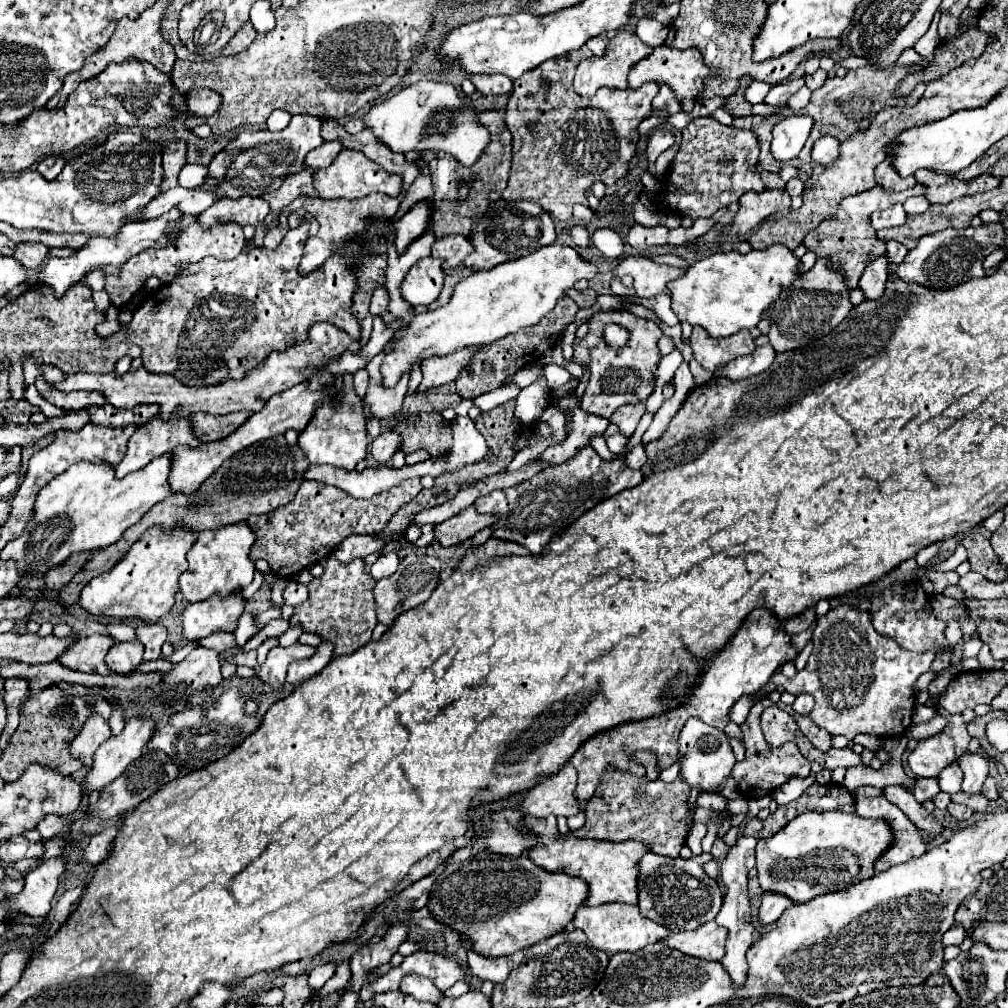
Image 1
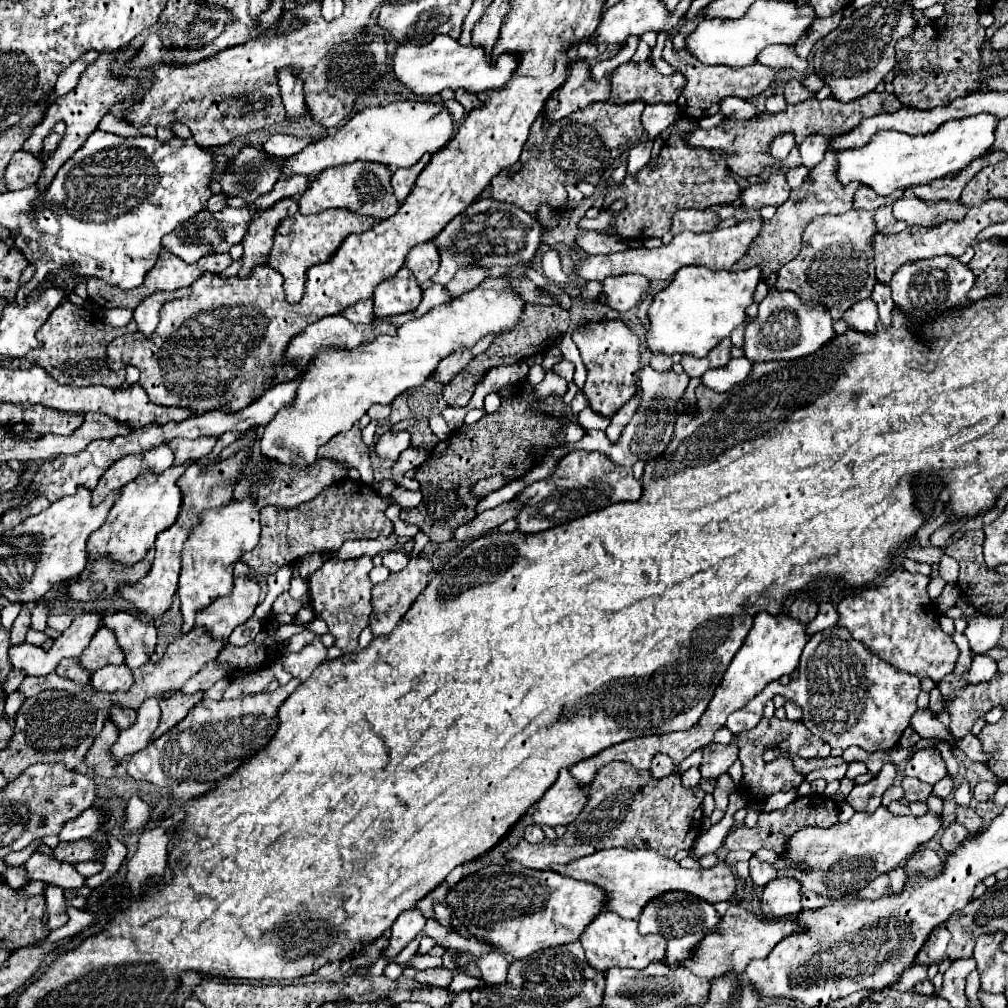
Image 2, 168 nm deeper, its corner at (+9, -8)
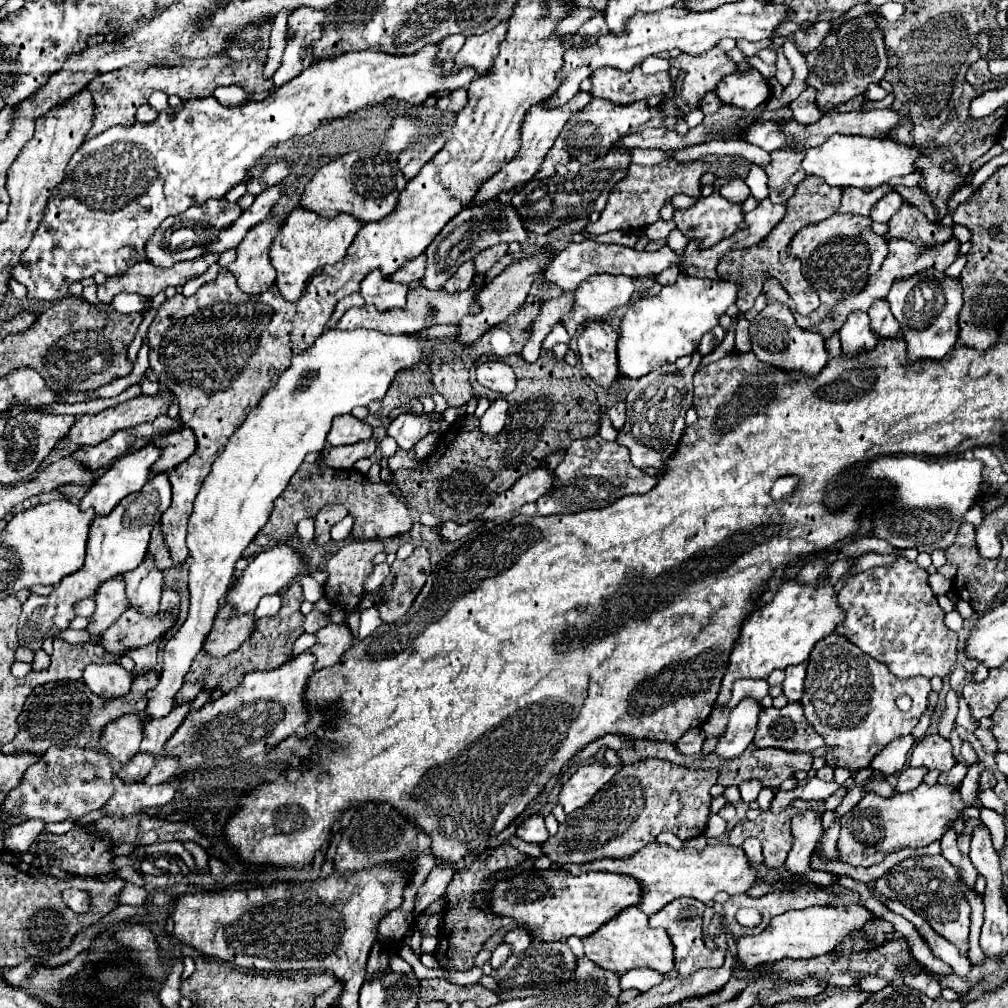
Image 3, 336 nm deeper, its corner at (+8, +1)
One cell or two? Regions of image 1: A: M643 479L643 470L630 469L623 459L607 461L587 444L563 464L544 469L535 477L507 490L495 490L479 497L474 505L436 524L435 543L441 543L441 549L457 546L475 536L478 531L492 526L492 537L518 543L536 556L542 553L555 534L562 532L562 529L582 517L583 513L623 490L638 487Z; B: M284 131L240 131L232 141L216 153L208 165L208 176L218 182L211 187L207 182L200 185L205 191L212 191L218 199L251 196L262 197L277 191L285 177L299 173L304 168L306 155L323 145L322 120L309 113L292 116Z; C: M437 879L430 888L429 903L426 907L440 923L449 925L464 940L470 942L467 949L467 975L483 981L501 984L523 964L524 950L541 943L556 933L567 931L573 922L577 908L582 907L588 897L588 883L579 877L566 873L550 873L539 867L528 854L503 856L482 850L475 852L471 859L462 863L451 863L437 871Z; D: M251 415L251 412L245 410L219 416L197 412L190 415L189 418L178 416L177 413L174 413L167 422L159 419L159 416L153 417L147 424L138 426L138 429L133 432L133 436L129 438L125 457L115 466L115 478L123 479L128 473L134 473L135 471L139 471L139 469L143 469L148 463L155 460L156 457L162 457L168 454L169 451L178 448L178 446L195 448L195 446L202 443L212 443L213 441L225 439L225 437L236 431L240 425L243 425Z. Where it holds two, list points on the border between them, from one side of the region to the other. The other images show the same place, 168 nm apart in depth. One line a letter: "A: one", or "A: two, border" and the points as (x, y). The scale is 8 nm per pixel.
A: two, border (474, 505), (480, 512), (491, 513), (496, 518), (493, 525)
B: one
C: two, border (469, 948), (481, 955), (487, 956), (499, 956), (510, 954), (516, 950), (523, 950)
D: two, border (189, 418), (189, 424), (194, 437), (200, 443)

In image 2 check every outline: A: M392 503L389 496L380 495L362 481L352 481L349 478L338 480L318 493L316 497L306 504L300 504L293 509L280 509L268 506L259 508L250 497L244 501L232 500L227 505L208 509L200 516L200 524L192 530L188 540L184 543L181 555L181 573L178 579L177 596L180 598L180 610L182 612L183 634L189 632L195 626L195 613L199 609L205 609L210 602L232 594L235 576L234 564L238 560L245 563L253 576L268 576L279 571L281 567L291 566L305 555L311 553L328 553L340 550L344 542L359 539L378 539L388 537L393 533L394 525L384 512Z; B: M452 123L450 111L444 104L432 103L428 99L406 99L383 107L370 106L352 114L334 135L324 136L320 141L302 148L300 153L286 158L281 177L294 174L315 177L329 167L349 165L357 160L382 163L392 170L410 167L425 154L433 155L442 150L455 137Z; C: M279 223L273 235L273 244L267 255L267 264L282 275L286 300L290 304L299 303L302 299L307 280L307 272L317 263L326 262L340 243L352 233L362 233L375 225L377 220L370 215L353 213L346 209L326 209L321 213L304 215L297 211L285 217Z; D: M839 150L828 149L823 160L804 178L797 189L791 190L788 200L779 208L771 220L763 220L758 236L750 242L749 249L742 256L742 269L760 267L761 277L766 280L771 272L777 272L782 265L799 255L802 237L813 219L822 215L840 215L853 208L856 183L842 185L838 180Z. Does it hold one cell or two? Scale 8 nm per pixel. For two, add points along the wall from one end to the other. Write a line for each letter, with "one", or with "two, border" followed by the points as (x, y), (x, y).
A: two, border (261, 508), (258, 512), (260, 534), (257, 543), (241, 559)
B: one
C: one
D: one

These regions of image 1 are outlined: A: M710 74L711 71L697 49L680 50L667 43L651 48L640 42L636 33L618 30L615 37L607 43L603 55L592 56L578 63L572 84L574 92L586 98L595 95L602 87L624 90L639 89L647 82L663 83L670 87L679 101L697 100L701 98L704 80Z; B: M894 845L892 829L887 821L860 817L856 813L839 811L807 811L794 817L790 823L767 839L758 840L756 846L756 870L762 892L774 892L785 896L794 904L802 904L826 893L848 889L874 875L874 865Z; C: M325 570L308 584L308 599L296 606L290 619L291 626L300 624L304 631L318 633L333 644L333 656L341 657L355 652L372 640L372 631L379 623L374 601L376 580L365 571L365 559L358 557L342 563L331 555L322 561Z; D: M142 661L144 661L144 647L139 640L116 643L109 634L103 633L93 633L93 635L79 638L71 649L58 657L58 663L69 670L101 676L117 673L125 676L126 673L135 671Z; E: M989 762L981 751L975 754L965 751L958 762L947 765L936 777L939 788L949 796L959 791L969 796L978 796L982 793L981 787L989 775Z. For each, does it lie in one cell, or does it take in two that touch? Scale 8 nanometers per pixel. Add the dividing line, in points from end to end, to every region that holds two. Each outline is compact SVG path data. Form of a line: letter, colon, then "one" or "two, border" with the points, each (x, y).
A: two, border (653, 48), (649, 54), (639, 60), (629, 70), (626, 77), (628, 87)
B: one
C: one
D: two, border (116, 643), (104, 657), (104, 663), (116, 673)
E: two, border (958, 762), (958, 767), (963, 774), (962, 790)

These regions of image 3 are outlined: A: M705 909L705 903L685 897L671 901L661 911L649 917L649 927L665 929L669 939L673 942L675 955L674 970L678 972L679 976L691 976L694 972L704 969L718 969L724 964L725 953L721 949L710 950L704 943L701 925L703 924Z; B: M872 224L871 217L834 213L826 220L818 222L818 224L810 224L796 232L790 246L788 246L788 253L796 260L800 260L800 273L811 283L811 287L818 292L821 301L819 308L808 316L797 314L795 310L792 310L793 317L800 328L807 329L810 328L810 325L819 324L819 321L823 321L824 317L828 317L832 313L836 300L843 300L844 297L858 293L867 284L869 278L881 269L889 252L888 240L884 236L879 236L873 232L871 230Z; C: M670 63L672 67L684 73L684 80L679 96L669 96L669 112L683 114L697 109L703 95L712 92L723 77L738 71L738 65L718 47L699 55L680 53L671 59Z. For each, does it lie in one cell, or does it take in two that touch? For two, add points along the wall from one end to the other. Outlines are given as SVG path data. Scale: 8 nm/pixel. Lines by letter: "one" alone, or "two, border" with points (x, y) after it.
A: one
B: one
C: one

